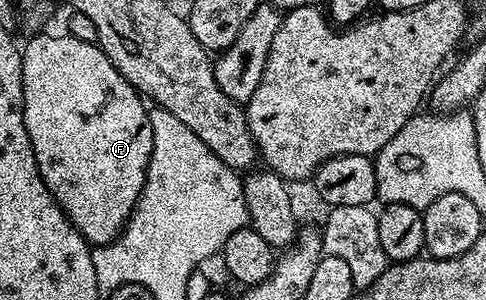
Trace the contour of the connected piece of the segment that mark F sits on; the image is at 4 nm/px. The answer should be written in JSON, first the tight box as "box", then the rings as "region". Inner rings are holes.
{"box":[21,33,153,244],"region":[[[60,33],[60,35],[47,34],[34,35],[28,38],[21,47],[23,56],[23,116],[25,117],[25,129],[29,133],[33,145],[33,153],[37,157],[37,169],[41,173],[49,193],[53,193],[53,197],[61,205],[67,219],[83,234],[88,244],[112,243],[118,237],[119,232],[123,230],[128,217],[133,213],[135,202],[139,200],[139,194],[145,185],[149,157],[153,153],[151,111],[135,87],[114,68],[113,62],[105,55],[98,43],[77,41],[77,37],[66,33]]]}

